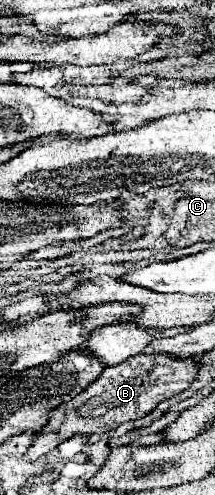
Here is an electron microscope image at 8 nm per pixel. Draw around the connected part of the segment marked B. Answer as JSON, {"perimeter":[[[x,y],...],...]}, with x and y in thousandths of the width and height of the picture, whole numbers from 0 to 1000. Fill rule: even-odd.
{"perimeter":[[[786,713],[749,717],[647,717],[609,721],[609,729],[572,729],[572,737],[498,741],[460,770],[423,774],[386,794],[340,802],[321,814],[237,830],[237,851],[191,867],[163,895],[116,915],[116,927],[163,931],[191,919],[256,907],[274,895],[349,883],[349,879],[423,879],[423,875],[498,875],[544,867],[563,855],[656,846],[693,838],[749,810],[777,810],[833,794],[851,794],[926,758],[926,729],[898,721],[814,721]]]}

